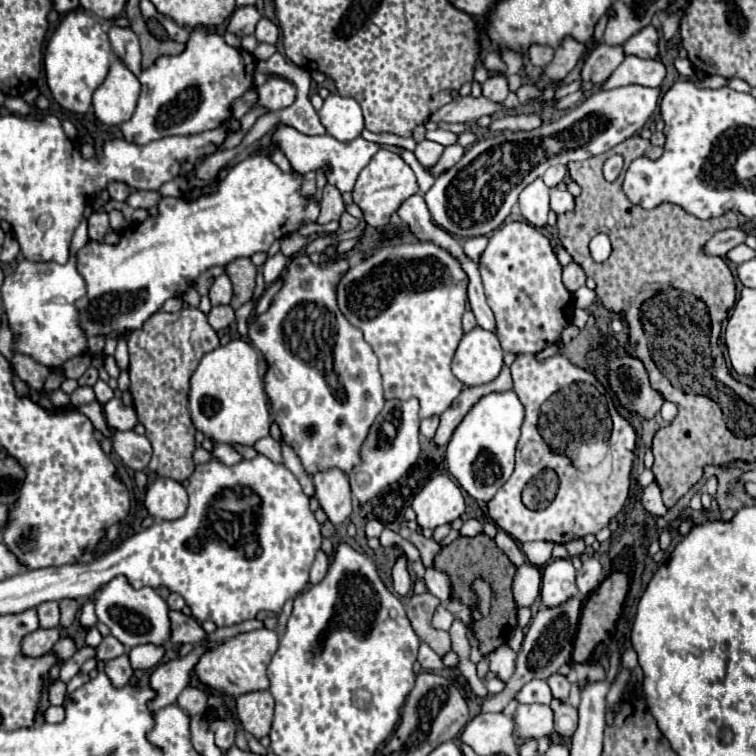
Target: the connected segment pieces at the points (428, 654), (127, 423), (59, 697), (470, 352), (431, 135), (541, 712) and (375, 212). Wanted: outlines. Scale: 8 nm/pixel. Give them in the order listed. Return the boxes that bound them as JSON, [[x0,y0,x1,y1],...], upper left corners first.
[[418,642,444,672],[102,398,138,430],[46,678,66,706],[452,326,502,386],[426,128,456,146],[516,704,554,740],[352,148,420,228]]

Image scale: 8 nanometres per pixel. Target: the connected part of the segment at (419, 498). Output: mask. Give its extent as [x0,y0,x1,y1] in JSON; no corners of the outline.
[412,474,466,530]

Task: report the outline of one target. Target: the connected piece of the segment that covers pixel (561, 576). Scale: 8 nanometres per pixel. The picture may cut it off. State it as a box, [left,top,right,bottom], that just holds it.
[540,560,578,608]

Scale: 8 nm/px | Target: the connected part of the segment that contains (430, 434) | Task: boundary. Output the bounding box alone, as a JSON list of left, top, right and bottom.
[420,416,438,440]

